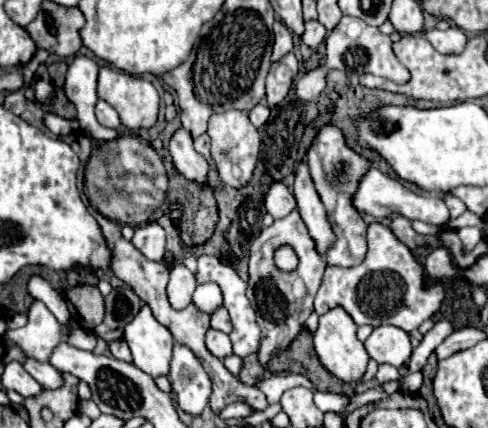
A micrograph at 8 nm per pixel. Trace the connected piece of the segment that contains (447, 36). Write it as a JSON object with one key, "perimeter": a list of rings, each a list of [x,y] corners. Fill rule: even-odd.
{"perimeter":[[[448,28],[448,30],[426,30],[426,40],[442,54],[460,54],[466,44],[468,36],[460,28]]]}

